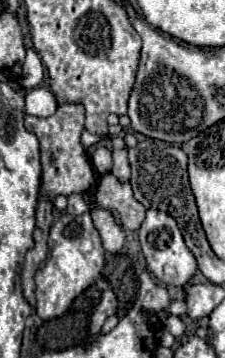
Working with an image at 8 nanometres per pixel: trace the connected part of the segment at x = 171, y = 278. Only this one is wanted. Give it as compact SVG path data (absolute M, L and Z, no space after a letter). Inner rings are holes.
M152 209L146 213L146 219L140 227L140 245L146 257L146 265L158 281L172 287L186 287L190 283L196 273L196 261L190 249L186 247L176 221L168 213L158 213Z

